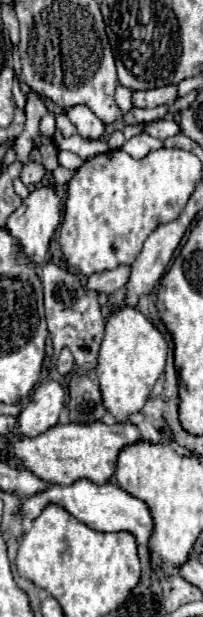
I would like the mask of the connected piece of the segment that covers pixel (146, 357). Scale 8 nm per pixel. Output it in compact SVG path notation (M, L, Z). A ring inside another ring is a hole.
M112 308L110 316L106 318L106 334L100 346L100 356L98 356L98 366L96 366L96 378L100 382L100 392L104 400L104 408L114 416L116 422L128 422L128 416L134 412L140 412L146 400L150 398L152 386L164 372L166 364L166 352L168 344L164 336L156 330L156 326L138 310L138 308Z

